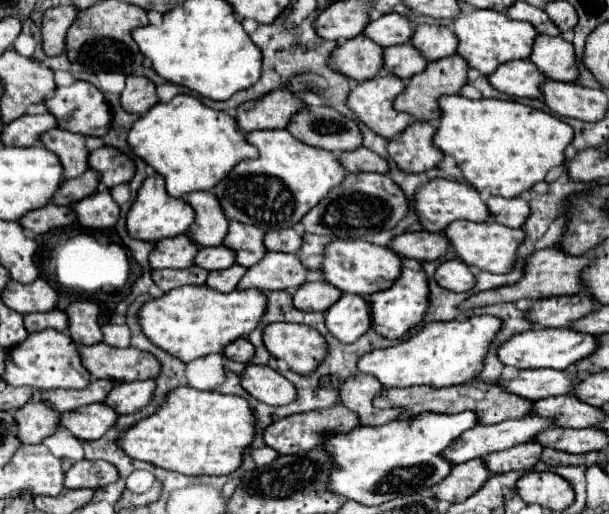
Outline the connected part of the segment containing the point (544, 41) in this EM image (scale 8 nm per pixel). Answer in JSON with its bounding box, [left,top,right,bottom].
[529,35,579,81]

